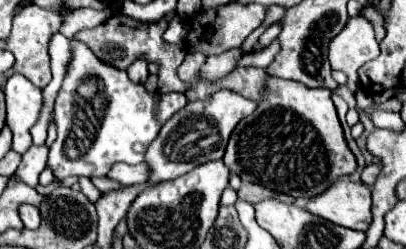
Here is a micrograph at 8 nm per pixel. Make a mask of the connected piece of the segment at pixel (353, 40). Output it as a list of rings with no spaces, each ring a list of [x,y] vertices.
[[[349,18],[347,26],[329,44],[329,62],[333,70],[343,70],[347,74],[347,88],[356,93],[360,88],[357,70],[369,60],[379,56],[379,44],[375,40],[373,26],[361,18]]]

